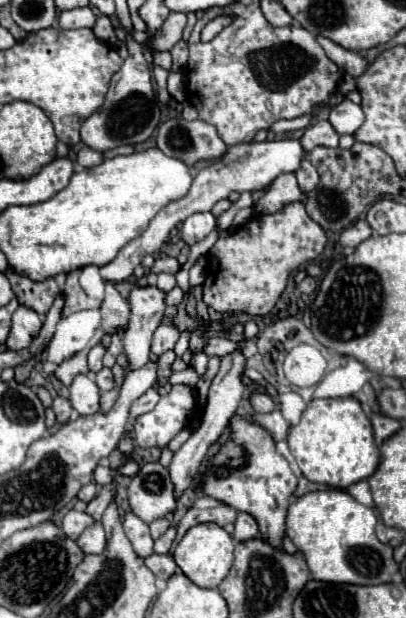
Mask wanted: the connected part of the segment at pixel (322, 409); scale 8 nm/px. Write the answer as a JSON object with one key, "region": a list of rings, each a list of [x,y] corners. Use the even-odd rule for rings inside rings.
{"region":[[[313,394],[311,400],[305,402],[305,412],[299,424],[291,426],[287,436],[289,450],[303,476],[333,488],[349,488],[351,484],[369,478],[377,470],[381,454],[373,440],[371,420],[361,410],[361,404],[355,398],[312,399]]]}

